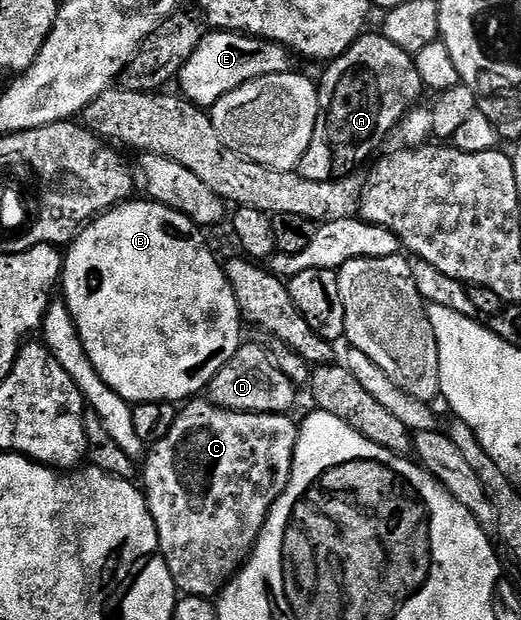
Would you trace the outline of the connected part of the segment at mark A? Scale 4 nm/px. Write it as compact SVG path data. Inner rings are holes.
M362 34L342 56L328 65L325 77L319 80L319 118L315 122L315 134L311 138L311 146L307 154L303 154L302 176L311 182L327 182L346 176L352 176L357 167L397 131L397 125L407 113L413 111L417 100L423 93L423 85L419 78L416 59L410 53L399 50L395 42L391 42L383 34Z

